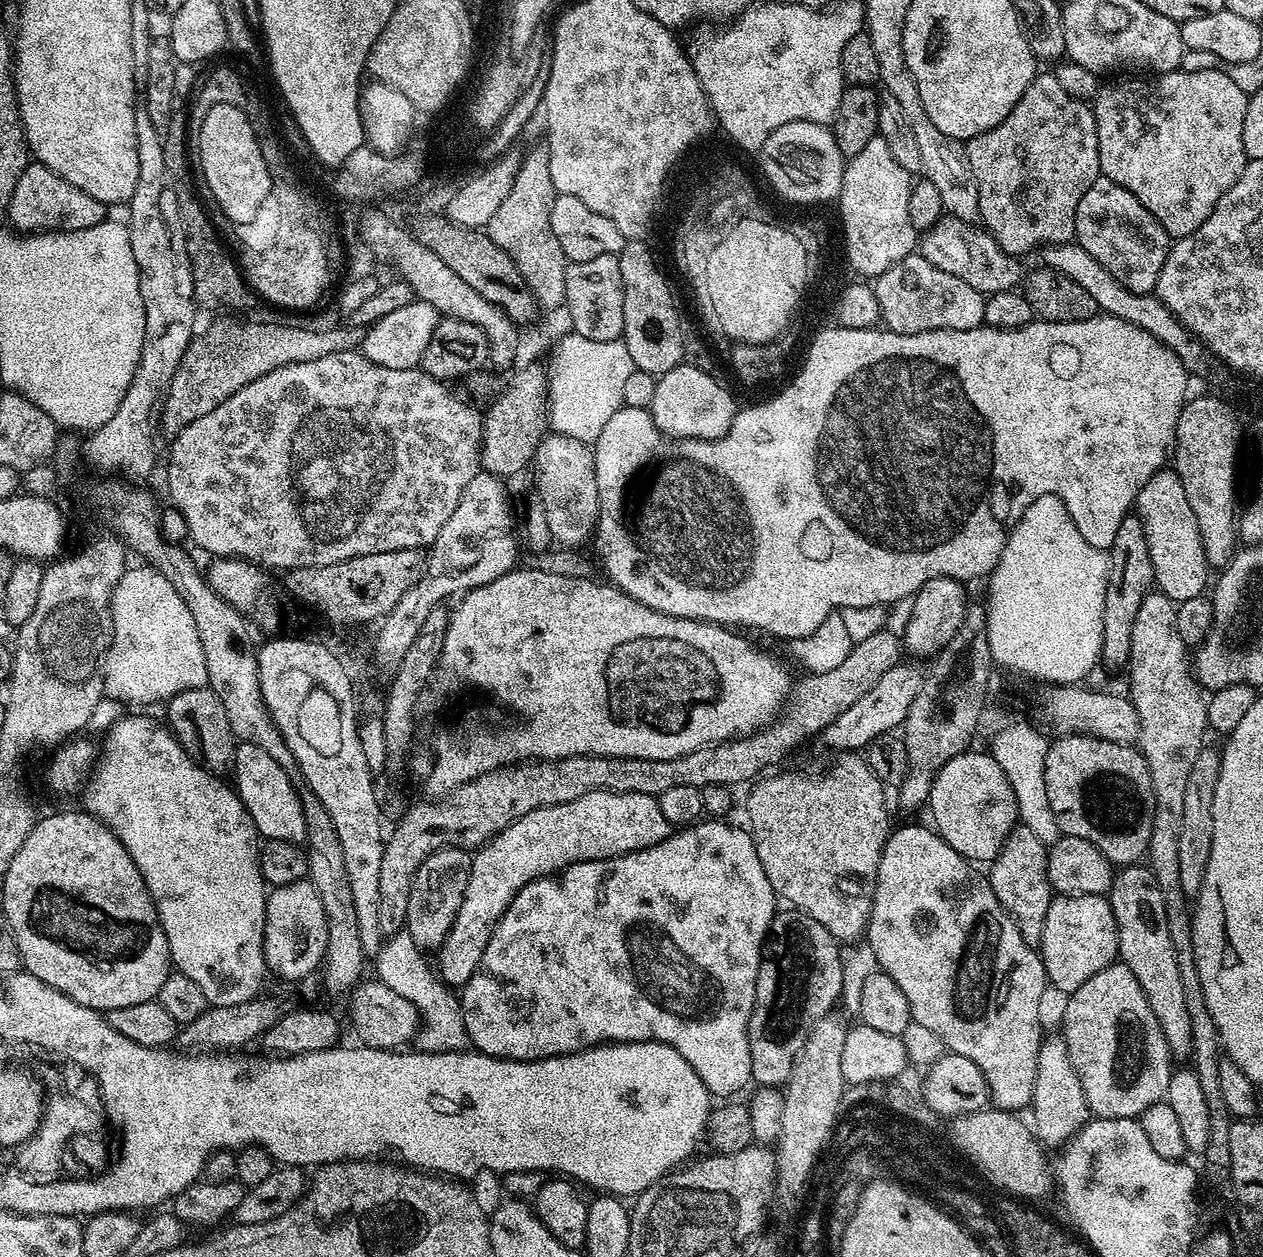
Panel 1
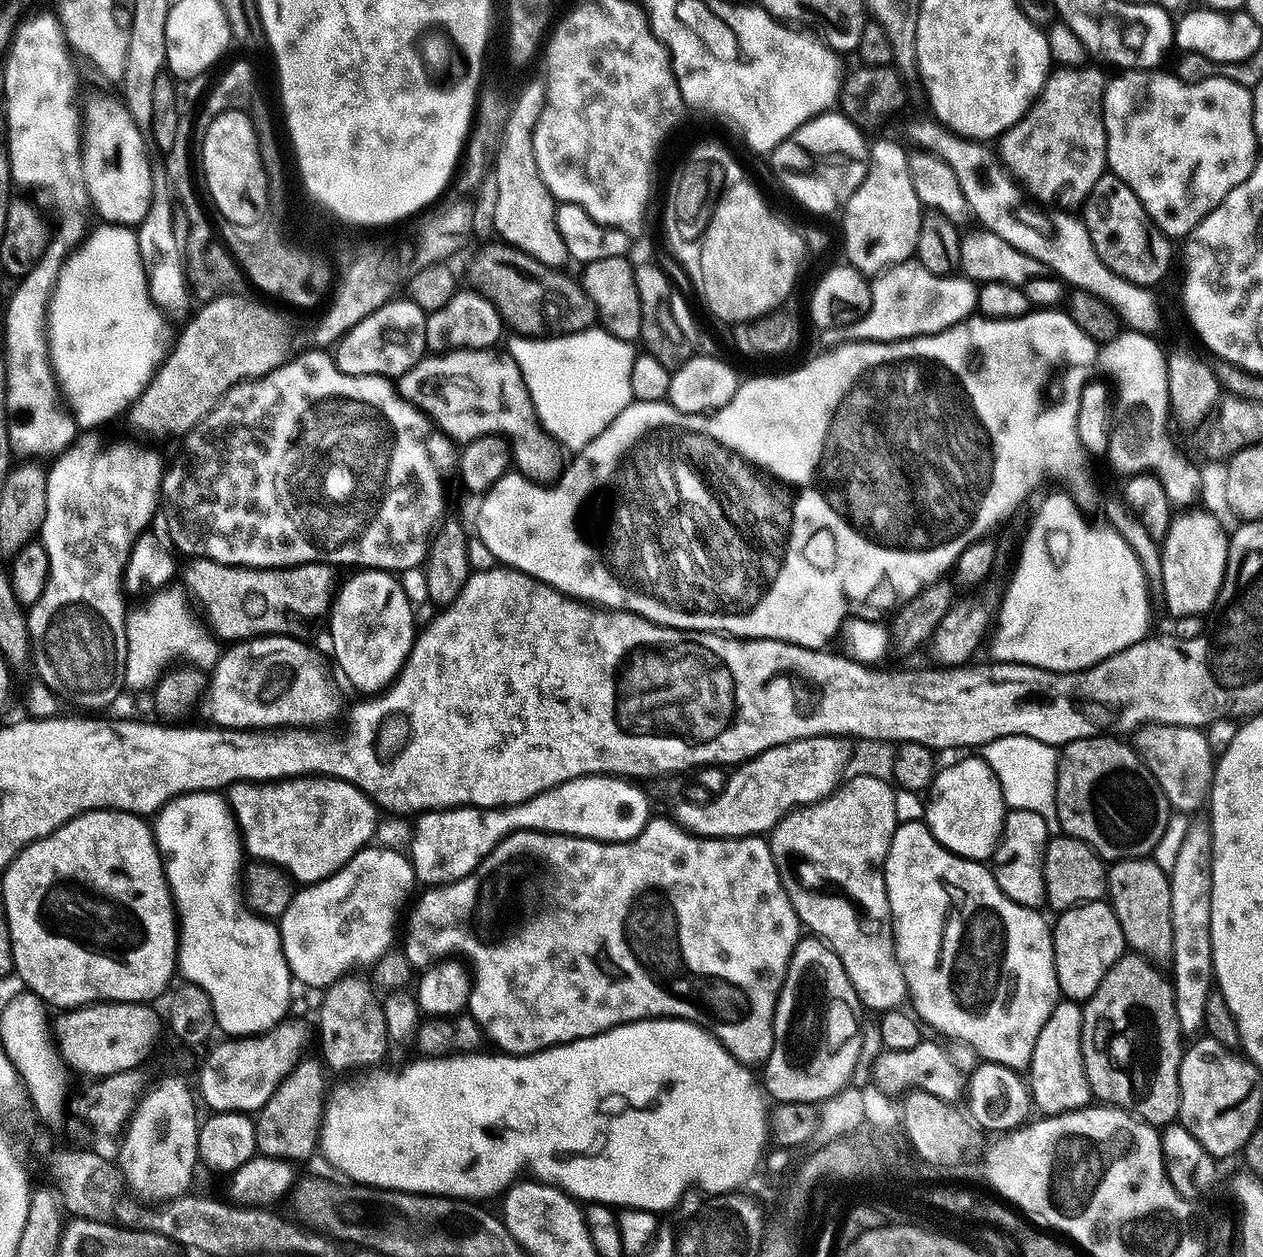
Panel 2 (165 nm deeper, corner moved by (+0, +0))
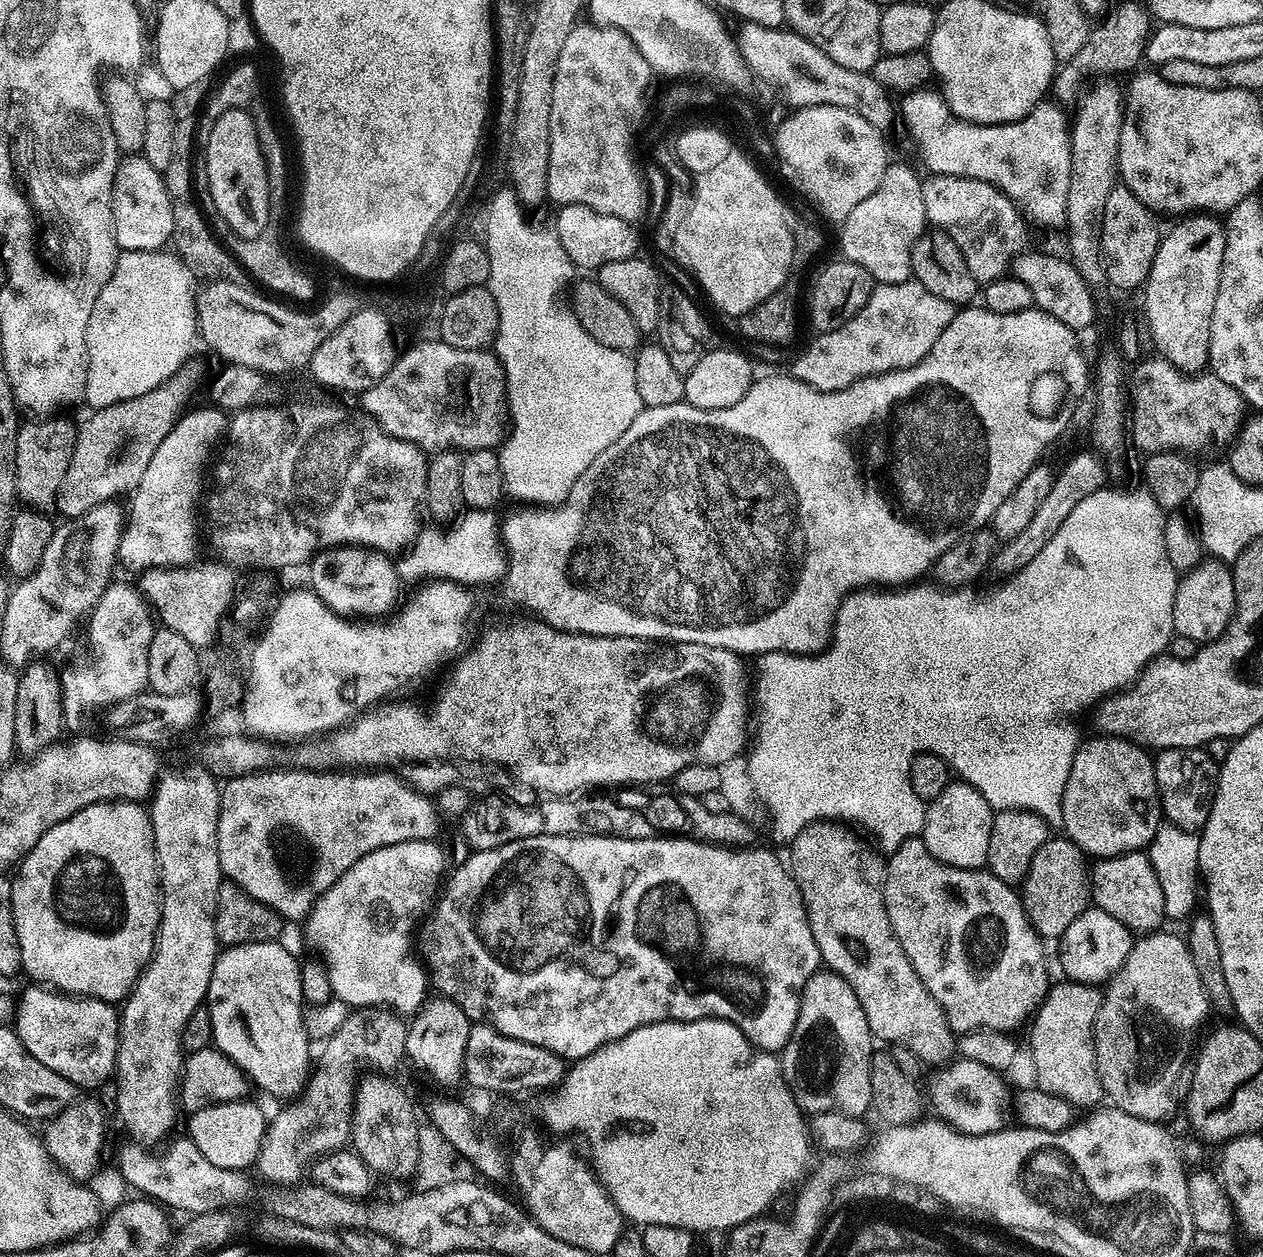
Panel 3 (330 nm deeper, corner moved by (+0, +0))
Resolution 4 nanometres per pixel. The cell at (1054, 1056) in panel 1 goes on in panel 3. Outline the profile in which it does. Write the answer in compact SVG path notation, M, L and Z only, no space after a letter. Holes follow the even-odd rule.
M1069 979L1063 983L1049 987L1030 1021L1032 1033L1028 1036L1028 1048L1032 1051L1032 1068L1036 1071L1034 1084L1062 1098L1073 1109L1092 1110L1105 1099L1094 1050L1094 1026L1102 992L1094 984L1079 984Z

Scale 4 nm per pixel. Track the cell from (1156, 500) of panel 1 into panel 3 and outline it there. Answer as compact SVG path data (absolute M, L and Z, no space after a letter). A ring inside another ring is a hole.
M1216 558L1201 559L1195 568L1179 577L1174 594L1172 631L1199 642L1213 640L1224 632L1235 605L1234 578L1231 567Z

